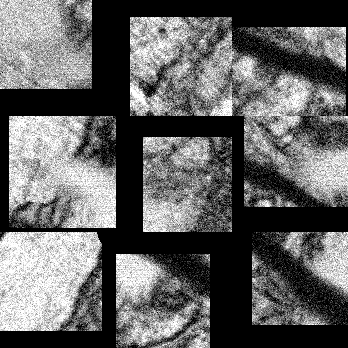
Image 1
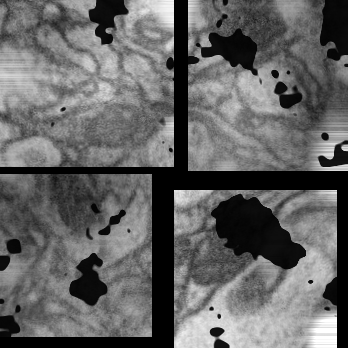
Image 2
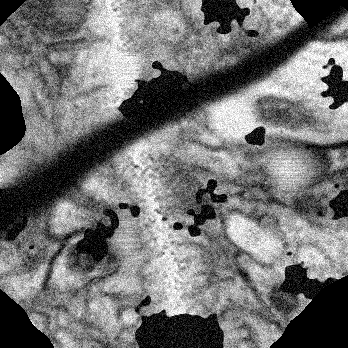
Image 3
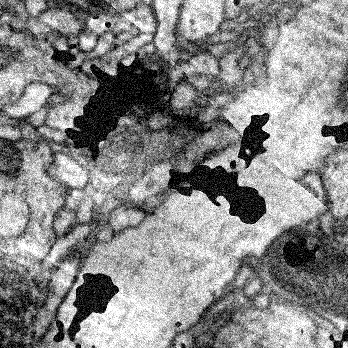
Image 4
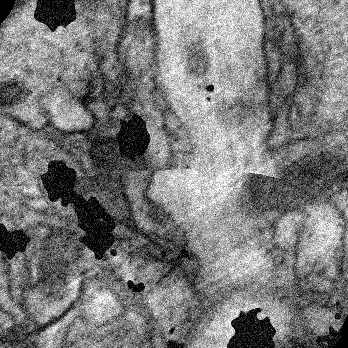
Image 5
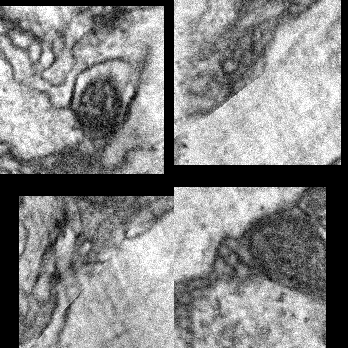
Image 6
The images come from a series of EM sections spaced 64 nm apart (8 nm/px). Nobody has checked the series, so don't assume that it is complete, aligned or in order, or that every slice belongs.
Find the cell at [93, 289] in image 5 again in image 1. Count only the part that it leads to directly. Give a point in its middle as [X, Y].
[194, 155]

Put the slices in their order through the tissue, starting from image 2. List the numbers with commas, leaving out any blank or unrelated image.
2, 3, 5, 1, 4, 6

